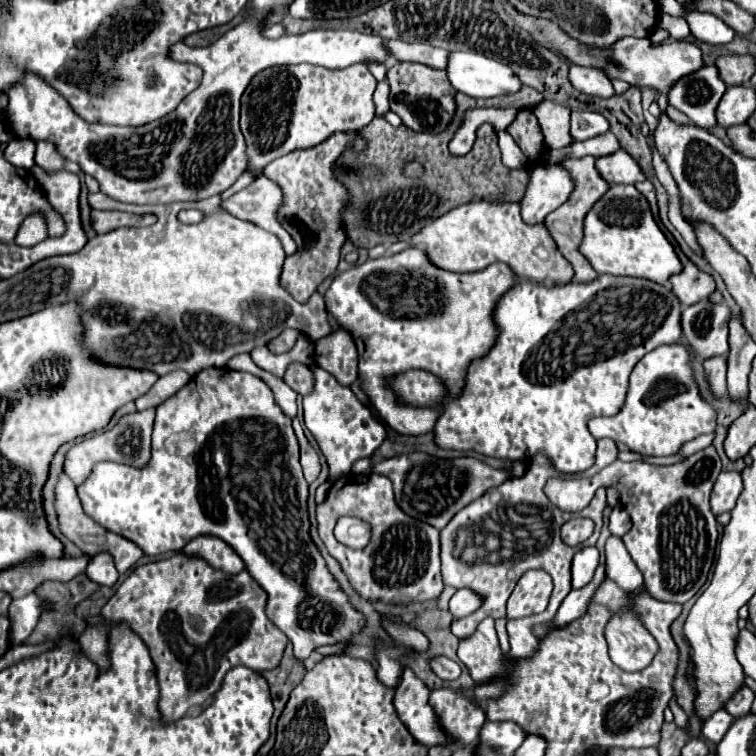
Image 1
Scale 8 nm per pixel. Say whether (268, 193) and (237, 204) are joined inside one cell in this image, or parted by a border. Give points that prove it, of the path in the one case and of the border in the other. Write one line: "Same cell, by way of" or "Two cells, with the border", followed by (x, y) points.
Same cell, by way of (252, 200)

